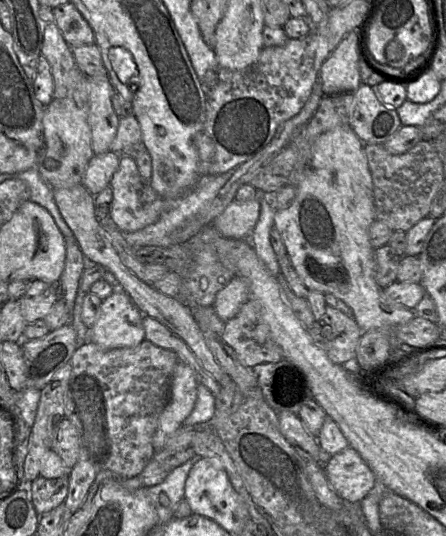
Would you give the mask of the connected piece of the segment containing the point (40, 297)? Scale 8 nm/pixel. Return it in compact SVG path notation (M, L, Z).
M42 280L30 281L26 292L19 299L21 313L26 323L45 319L58 299L59 293L55 285Z

